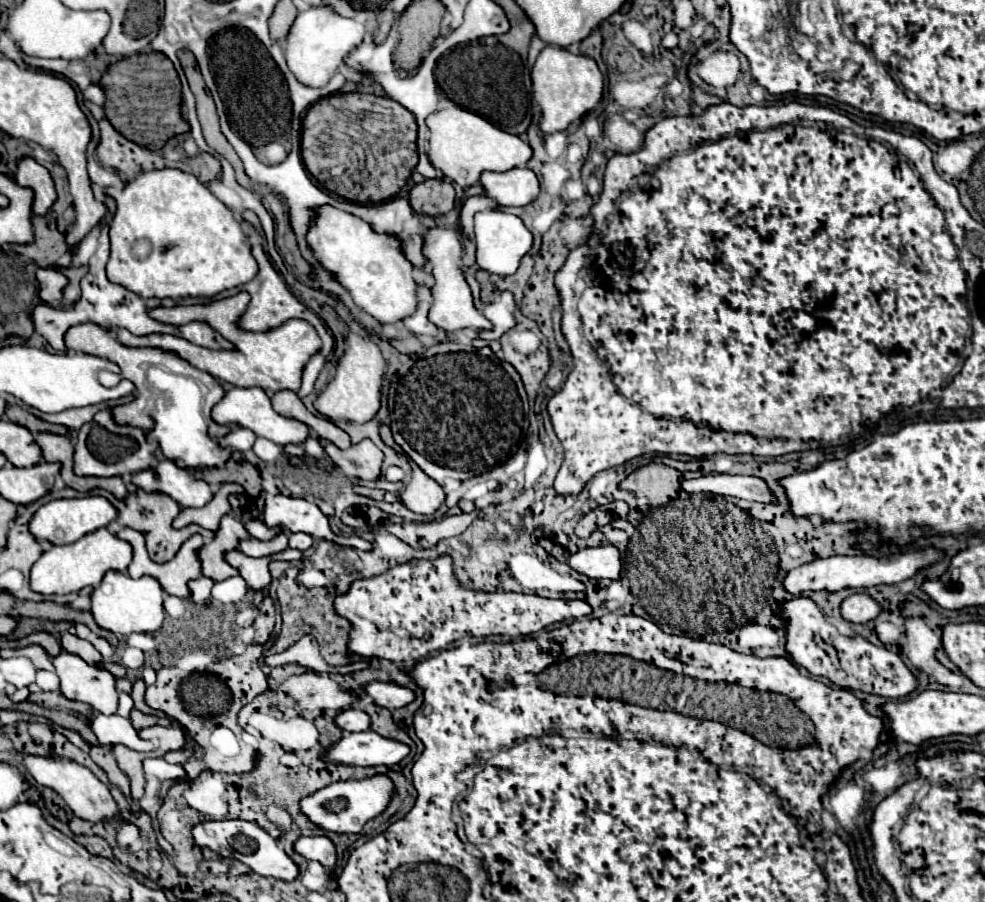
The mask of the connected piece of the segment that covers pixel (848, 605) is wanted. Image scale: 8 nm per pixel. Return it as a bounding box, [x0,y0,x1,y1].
[842,594,884,622]

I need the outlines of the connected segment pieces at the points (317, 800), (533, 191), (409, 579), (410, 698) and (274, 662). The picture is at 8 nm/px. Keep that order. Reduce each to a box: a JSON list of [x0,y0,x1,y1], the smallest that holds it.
[[300,774,394,834],[480,166,540,206],[334,554,592,662],[366,682,416,710],[264,634,368,674]]

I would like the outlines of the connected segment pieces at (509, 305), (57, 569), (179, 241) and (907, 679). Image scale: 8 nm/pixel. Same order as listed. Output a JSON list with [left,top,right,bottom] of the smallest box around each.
[[478,292,514,340],[30,528,132,594],[106,168,258,298],[780,596,918,698]]

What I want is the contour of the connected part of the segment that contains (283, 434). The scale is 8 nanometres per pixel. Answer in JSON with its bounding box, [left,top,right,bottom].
[212,388,310,446]

